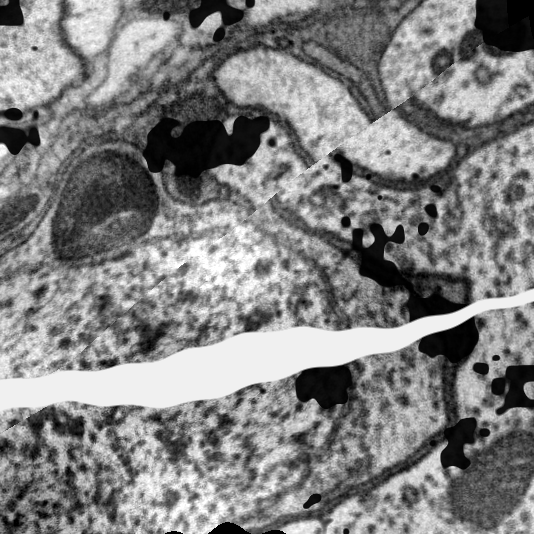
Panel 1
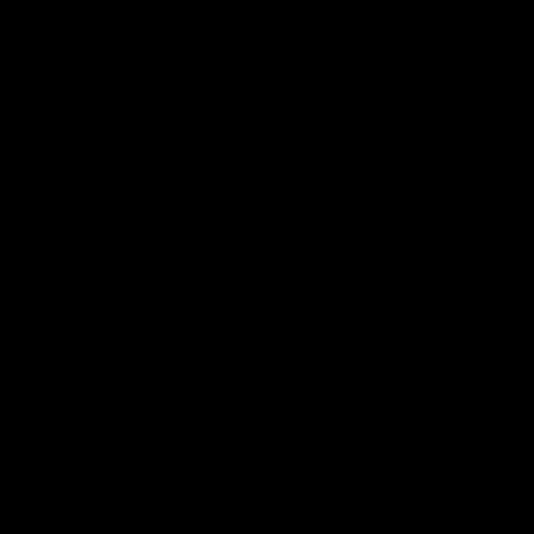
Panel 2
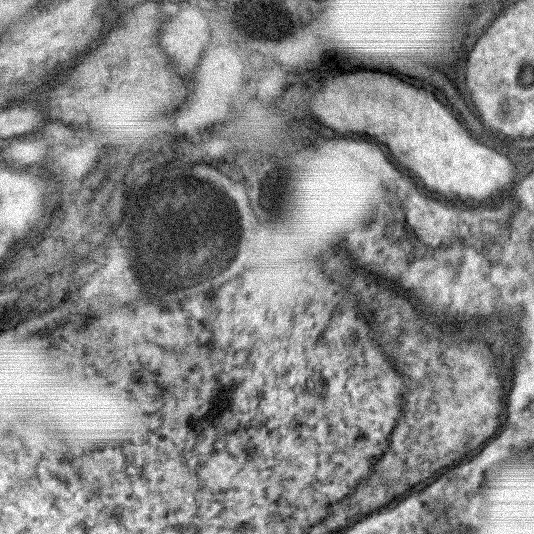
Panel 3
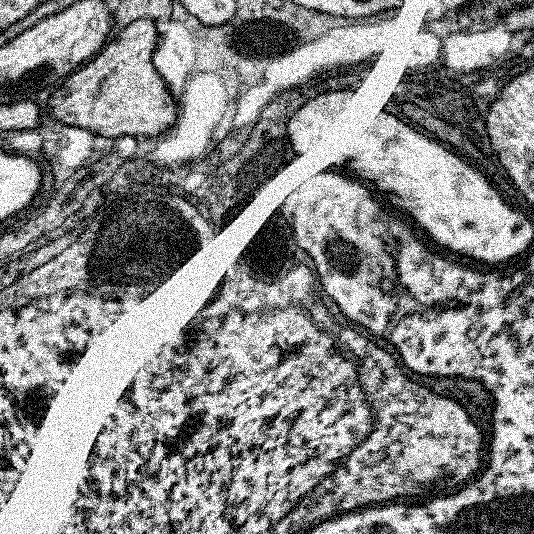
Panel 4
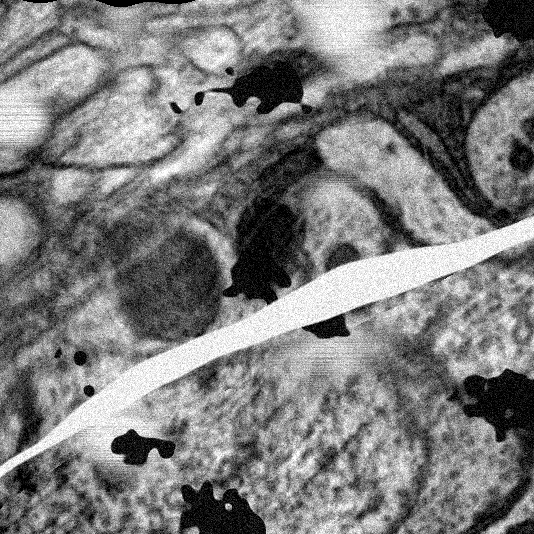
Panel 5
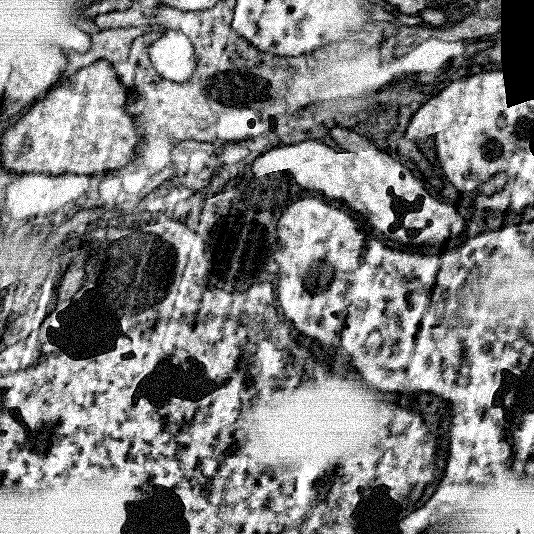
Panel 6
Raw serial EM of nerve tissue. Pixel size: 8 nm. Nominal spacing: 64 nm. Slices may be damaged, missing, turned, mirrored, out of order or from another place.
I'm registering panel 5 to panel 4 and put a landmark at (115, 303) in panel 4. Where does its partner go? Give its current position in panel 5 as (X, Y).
(172, 388)

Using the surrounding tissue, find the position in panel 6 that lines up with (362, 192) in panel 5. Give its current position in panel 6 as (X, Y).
(332, 203)

